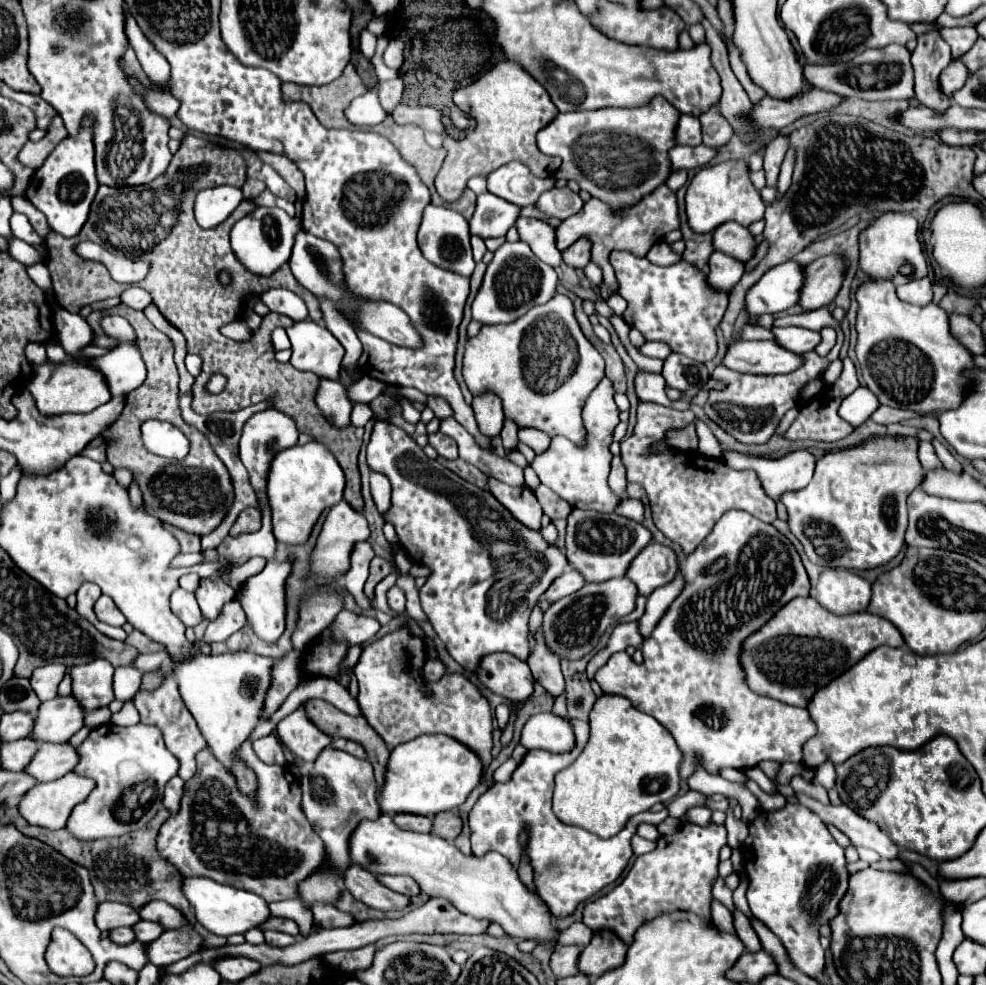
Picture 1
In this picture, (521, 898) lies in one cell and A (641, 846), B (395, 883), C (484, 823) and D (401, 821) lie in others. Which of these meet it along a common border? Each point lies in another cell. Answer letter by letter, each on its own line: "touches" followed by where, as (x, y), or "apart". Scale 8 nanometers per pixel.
A: apart
B: touches (403, 875)
C: touches (498, 852)
D: touches (407, 829)

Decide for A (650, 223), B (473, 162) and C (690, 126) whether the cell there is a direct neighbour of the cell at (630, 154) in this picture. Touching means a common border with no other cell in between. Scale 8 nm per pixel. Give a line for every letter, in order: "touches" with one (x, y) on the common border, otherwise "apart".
A: touches (627, 205)
B: touches (546, 153)
C: touches (675, 129)

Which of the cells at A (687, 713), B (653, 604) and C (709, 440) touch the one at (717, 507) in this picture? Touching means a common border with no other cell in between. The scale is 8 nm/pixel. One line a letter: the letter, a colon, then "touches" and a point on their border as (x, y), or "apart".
A: touches (721, 517)
B: apart
C: touches (707, 457)

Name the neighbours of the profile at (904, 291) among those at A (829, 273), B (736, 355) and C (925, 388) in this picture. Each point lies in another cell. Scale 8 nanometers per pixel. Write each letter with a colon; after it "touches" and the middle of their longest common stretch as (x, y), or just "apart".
A: apart
B: apart
C: touches (908, 301)

